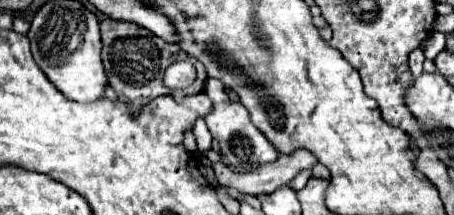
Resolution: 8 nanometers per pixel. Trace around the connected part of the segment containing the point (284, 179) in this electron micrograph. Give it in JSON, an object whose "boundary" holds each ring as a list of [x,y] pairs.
{"boundary":[[[296,150],[296,154],[280,156],[276,162],[262,164],[250,172],[232,172],[222,162],[212,164],[216,178],[222,186],[236,188],[242,194],[272,194],[284,184],[288,184],[300,170],[312,168],[316,164],[316,158],[308,154],[308,150]]]}

